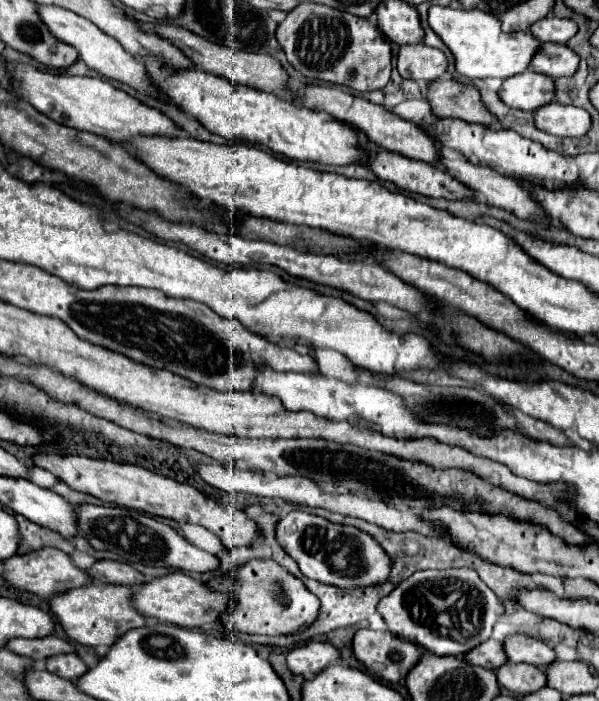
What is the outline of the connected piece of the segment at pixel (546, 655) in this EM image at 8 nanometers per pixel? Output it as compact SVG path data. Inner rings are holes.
M510 636L504 642L504 650L510 662L524 662L538 666L548 666L556 662L556 652L546 642L530 636Z

